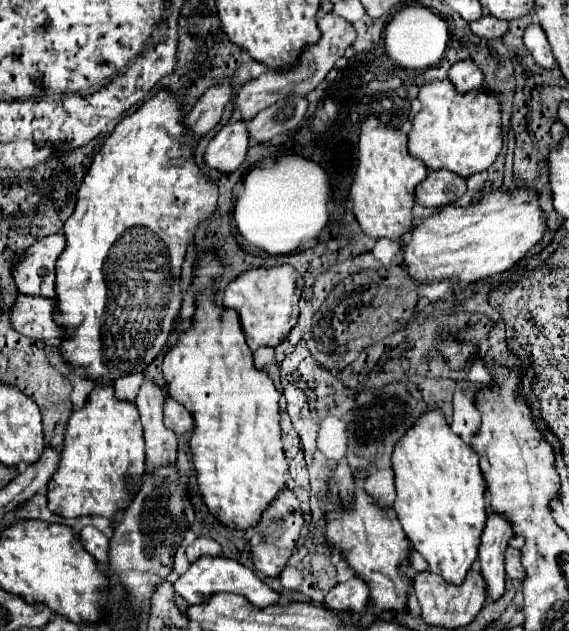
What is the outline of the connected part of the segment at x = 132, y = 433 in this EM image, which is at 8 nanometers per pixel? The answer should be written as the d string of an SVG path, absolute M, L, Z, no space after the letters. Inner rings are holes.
M100 381L94 387L88 403L80 411L74 411L68 421L60 463L56 473L48 481L48 509L60 517L70 519L100 515L112 521L118 511L128 507L128 503L140 489L140 481L146 473L144 461L144 437L136 405L118 401L114 397L112 385ZM130 467L132 489L126 489Z

